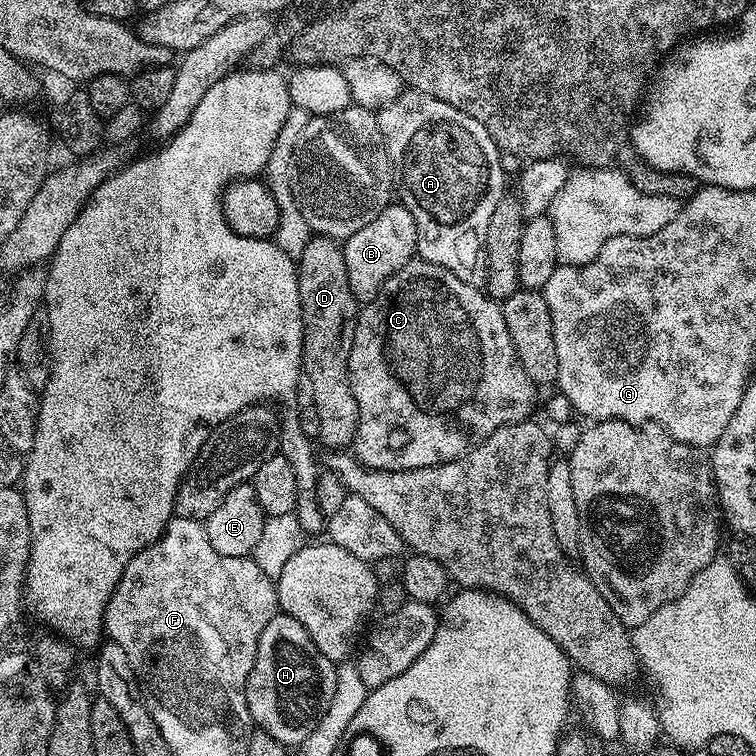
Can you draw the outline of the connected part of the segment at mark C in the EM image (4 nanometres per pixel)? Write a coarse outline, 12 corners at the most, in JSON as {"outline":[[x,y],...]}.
{"outline":[[414,258],[356,313],[356,459],[529,419],[503,307]]}

